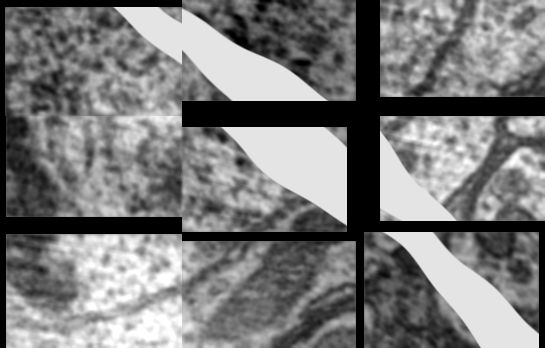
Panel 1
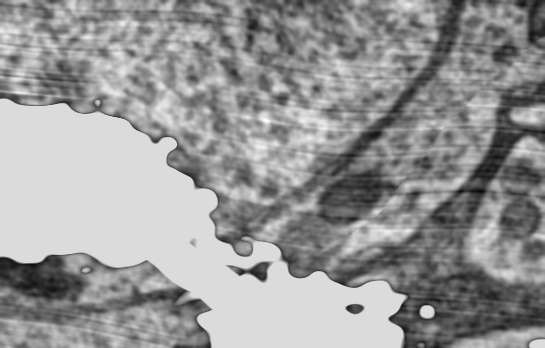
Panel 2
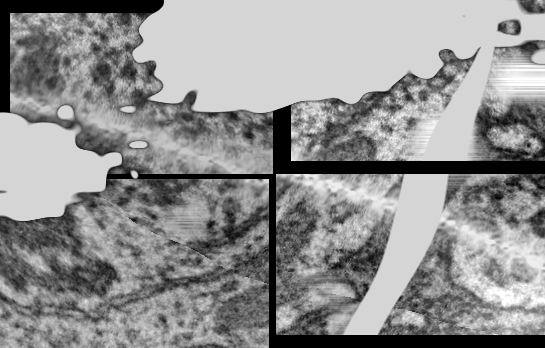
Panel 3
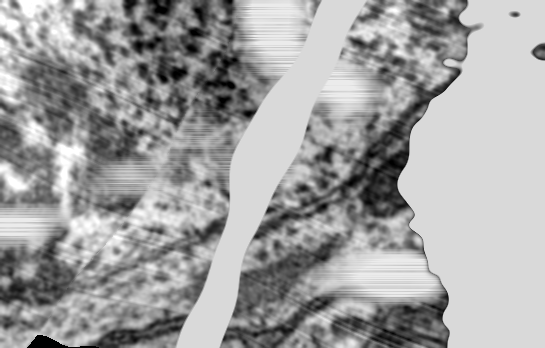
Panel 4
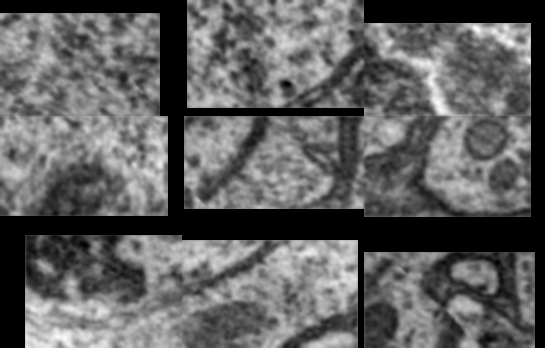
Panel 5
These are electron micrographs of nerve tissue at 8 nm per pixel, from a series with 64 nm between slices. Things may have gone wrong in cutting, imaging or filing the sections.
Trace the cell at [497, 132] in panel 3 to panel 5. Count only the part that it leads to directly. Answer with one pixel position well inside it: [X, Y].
[481, 275]

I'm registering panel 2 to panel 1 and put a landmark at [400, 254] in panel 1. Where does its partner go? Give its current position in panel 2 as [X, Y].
[442, 212]

